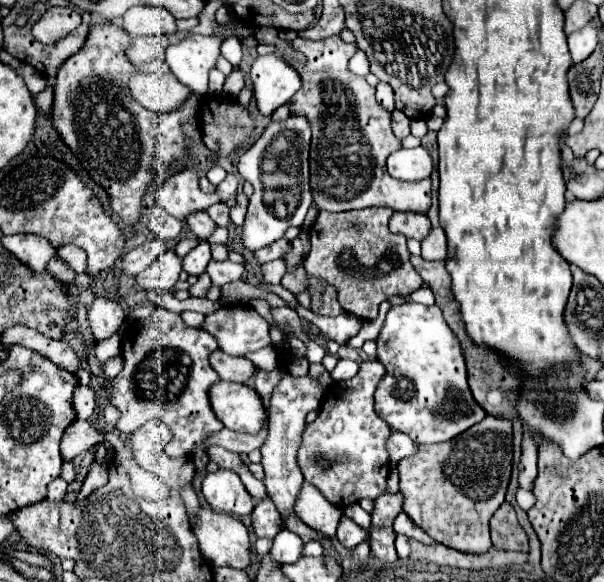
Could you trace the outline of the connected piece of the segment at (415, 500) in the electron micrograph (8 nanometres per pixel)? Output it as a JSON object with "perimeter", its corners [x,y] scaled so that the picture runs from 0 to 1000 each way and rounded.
{"perimeter":[[[805,715],[795,729],[785,729],[781,735],[775,735],[775,742],[765,742],[752,756],[692,766],[692,777],[685,784],[659,794],[659,814],[666,814],[666,849],[672,856],[669,880],[722,931],[762,948],[801,952],[815,938],[808,893],[834,863],[848,811],[848,784],[848,725],[818,715]]]}

